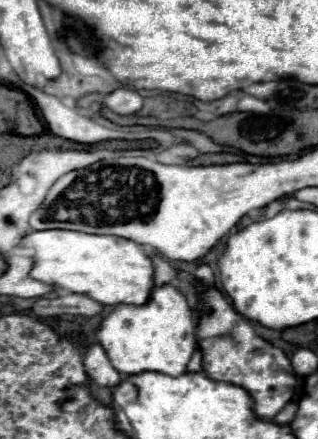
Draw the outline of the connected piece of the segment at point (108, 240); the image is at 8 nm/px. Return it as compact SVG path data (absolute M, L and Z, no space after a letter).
M50 229L50 231L30 231L22 239L24 247L32 247L36 251L34 255L34 269L30 277L56 285L58 289L66 289L70 293L82 293L88 295L94 301L100 301L102 305L144 305L150 301L150 293L154 289L154 263L152 259L130 239L122 239L116 235L90 235L90 233L78 233L78 231L60 231L60 229Z

